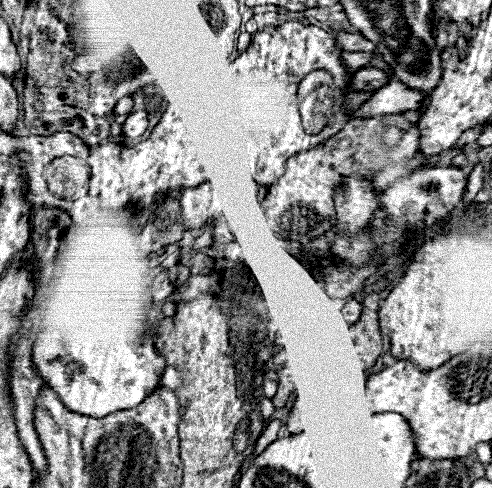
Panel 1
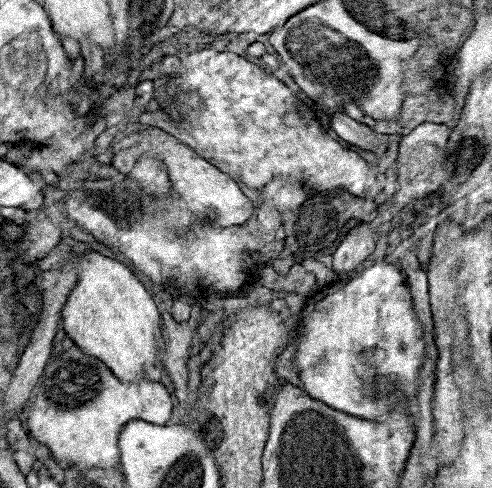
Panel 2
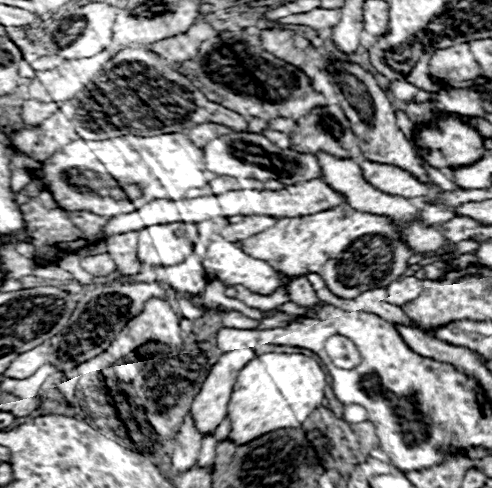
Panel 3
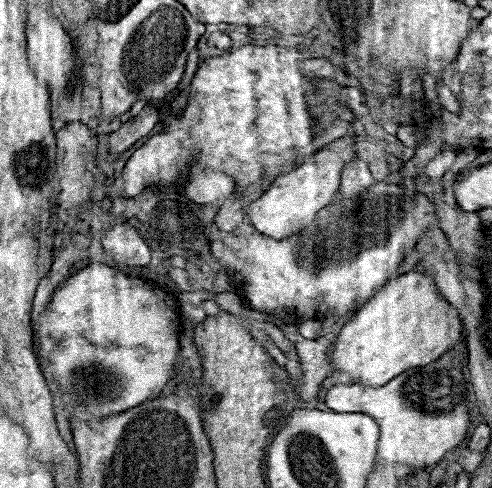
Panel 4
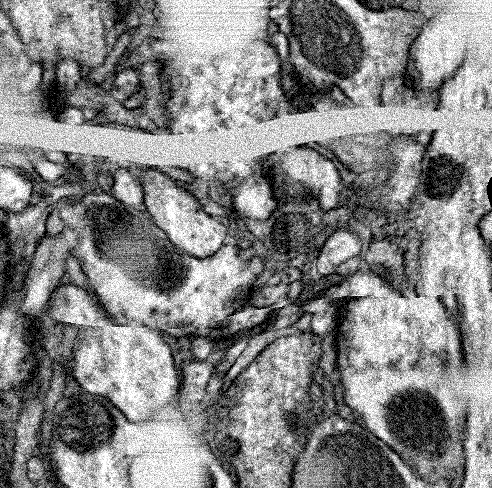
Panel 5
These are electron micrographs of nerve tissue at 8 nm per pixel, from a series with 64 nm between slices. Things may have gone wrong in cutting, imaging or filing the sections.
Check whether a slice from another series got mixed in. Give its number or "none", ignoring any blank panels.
3

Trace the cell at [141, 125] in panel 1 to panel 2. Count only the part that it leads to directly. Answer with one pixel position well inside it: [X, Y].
[349, 129]

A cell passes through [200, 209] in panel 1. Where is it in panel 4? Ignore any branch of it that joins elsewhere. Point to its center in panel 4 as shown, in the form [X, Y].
[208, 189]

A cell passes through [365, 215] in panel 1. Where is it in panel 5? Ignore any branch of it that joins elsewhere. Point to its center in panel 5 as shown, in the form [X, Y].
[127, 188]

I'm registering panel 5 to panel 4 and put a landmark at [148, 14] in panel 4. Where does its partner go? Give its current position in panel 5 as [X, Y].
[332, 0]

